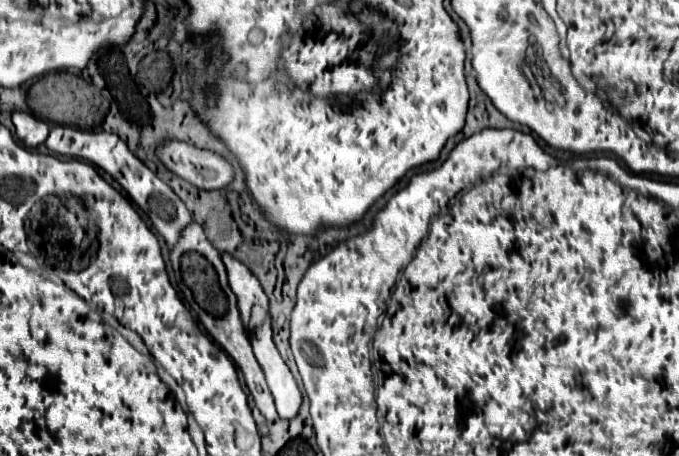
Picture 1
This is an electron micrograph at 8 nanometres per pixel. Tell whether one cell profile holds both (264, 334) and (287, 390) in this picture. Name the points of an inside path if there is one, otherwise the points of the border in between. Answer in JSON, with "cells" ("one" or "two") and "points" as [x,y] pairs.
{"cells":"one","points":[[273,364]]}

